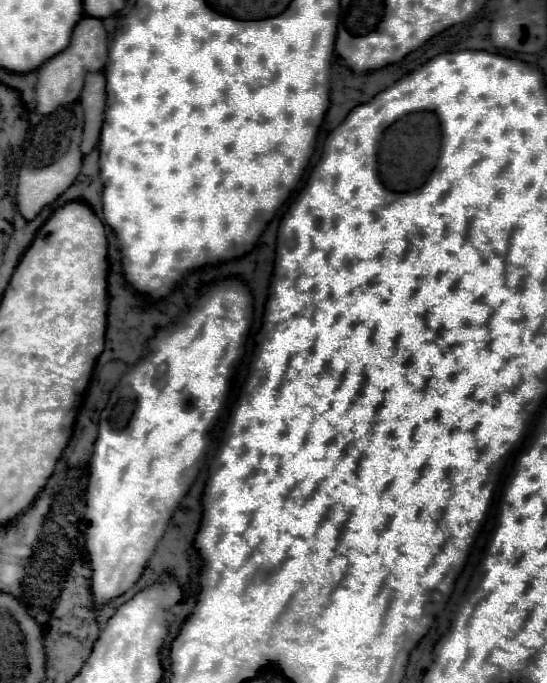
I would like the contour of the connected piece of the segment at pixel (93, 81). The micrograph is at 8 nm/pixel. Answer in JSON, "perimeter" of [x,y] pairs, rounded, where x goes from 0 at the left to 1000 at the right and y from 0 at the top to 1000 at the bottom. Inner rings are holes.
{"perimeter":[[[172,105],[157,111],[154,132],[146,141],[146,152],[154,158],[154,196],[150,196],[150,211],[146,223],[157,228],[168,223],[168,217],[179,208],[183,199],[183,184],[190,176],[190,158],[194,158],[194,117],[186,105]]]}

